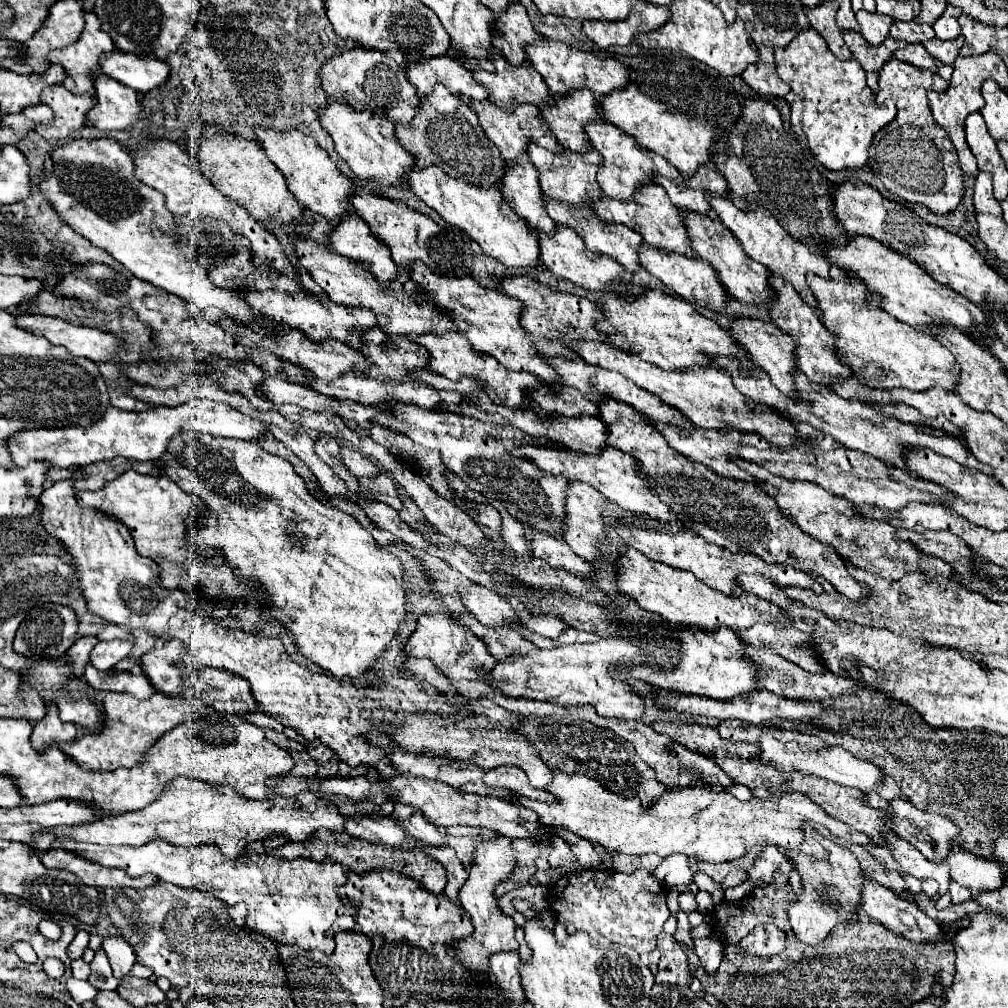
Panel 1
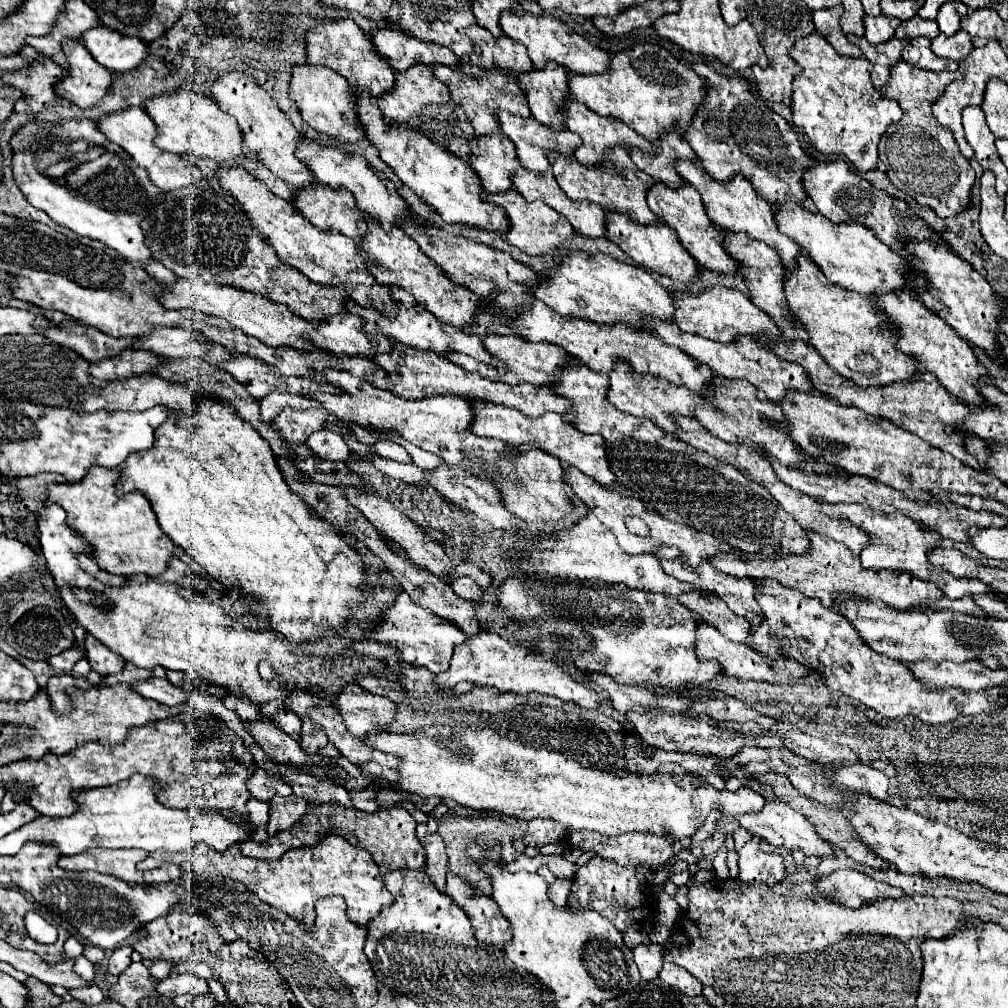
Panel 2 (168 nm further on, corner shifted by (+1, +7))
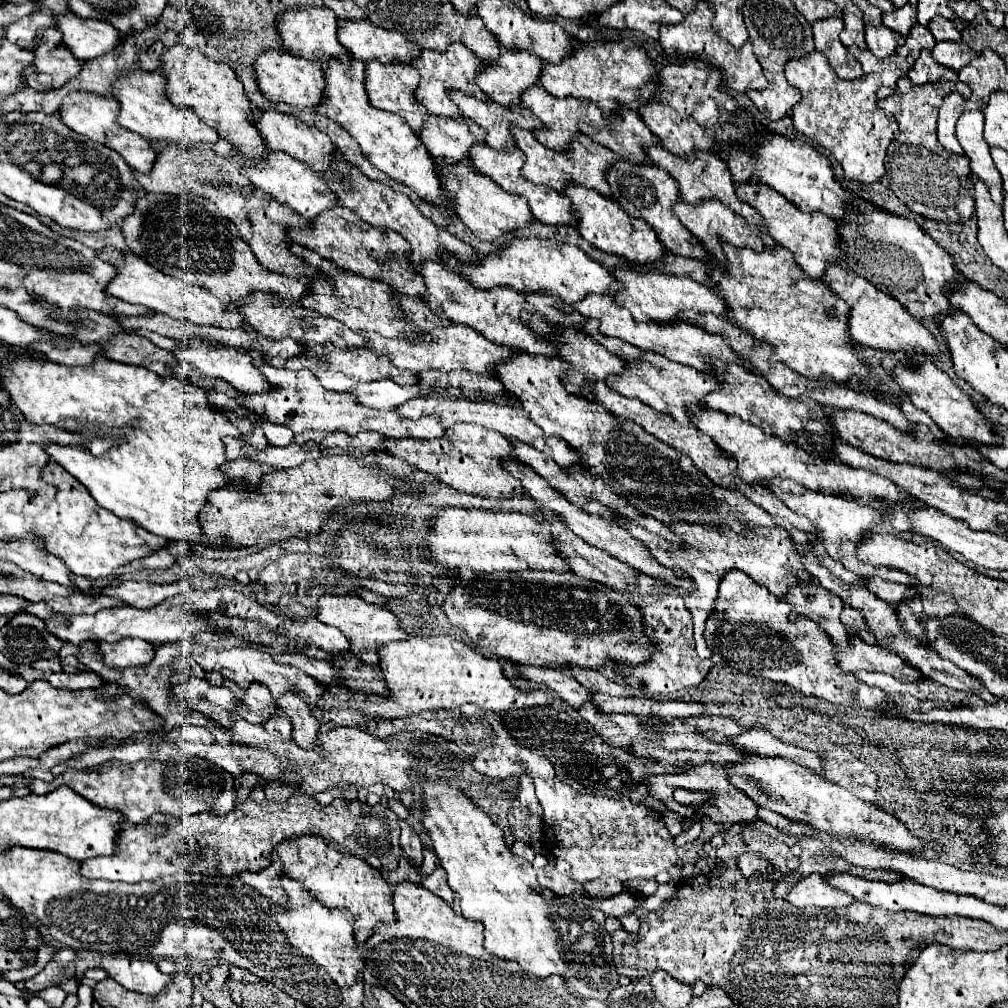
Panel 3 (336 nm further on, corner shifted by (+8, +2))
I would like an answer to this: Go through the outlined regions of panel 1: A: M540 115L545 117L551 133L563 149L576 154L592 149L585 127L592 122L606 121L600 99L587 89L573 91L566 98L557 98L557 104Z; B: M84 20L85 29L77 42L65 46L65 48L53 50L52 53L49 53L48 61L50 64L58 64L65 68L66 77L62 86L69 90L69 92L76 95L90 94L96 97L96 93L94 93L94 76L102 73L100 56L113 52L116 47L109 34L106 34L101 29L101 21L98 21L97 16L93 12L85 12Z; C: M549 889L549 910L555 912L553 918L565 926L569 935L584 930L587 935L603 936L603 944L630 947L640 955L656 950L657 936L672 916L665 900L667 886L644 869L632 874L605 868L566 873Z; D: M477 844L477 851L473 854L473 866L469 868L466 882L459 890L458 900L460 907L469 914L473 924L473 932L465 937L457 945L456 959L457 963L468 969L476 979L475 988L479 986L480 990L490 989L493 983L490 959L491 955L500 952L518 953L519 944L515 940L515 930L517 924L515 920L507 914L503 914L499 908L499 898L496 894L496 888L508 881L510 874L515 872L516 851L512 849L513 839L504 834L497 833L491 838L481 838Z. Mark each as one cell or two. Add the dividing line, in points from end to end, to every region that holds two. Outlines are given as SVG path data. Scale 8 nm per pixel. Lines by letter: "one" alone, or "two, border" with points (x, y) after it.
A: one
B: one
C: one
D: one

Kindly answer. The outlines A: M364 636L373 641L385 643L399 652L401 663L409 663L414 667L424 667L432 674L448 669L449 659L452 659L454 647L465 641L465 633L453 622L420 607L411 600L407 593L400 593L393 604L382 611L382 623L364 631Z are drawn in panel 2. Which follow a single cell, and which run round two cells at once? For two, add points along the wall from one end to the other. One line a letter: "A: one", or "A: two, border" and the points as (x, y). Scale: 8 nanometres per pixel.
A: one

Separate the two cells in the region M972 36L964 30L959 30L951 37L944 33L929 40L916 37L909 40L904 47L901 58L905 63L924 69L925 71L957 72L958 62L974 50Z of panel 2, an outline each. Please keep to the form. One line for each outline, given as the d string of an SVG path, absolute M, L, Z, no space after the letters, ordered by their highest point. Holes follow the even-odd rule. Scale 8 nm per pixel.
M959 30L951 37L947 37L947 35L940 32L935 39L931 40L931 49L938 57L960 62L975 48L972 44L972 36L964 30Z
M924 37L909 40L908 46L902 51L901 58L905 63L925 71L957 72L959 69L958 62L934 54L931 49L931 40Z

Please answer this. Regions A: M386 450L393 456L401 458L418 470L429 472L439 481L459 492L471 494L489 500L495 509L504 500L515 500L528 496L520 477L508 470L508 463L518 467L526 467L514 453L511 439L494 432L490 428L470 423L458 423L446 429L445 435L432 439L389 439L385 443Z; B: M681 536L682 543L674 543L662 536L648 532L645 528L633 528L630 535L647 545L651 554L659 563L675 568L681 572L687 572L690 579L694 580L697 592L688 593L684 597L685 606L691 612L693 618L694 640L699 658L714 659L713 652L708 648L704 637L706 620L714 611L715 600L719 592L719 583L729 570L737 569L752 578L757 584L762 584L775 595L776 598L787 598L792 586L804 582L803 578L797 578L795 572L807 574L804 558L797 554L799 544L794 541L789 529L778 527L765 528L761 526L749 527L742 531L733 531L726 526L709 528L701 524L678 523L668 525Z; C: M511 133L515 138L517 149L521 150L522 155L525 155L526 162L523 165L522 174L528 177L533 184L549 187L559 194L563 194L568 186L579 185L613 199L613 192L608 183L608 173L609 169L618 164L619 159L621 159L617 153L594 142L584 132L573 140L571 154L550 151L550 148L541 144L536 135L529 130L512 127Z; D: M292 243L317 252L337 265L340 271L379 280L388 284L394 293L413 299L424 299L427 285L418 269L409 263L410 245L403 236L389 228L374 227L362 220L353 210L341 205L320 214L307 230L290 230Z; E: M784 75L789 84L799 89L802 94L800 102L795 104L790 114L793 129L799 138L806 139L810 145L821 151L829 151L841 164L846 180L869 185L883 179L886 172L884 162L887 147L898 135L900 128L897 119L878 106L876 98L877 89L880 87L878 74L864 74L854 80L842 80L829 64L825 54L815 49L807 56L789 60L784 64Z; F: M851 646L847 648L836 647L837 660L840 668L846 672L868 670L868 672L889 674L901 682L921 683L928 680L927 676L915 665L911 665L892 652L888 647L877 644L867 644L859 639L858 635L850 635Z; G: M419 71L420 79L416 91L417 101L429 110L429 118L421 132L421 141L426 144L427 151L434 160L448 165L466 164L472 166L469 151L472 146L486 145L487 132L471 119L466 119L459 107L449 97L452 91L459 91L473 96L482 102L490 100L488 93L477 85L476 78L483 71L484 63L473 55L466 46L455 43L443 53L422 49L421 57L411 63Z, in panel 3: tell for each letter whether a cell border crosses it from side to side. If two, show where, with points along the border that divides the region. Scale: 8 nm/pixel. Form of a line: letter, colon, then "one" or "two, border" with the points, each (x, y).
A: one
B: one
C: one
D: one
E: one
F: one
G: two, border (430, 114), (435, 113), (456, 120), (465, 118)

